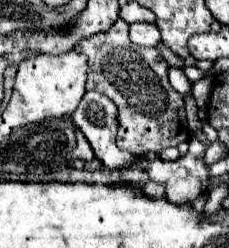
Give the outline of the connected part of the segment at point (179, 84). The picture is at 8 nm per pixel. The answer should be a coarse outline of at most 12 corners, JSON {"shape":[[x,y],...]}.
{"shape":[[169,69],[173,89],[185,97],[191,93],[191,83],[181,69]]}

